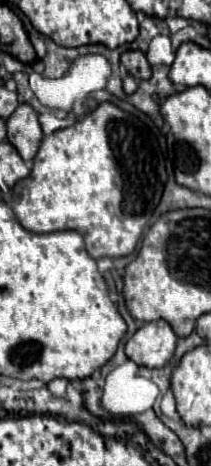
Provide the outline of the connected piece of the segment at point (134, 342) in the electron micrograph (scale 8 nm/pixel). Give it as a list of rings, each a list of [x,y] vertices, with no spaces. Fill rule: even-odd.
[[[163,319],[145,323],[137,333],[127,341],[125,353],[131,361],[145,367],[163,367],[175,351],[177,335],[171,325]]]

